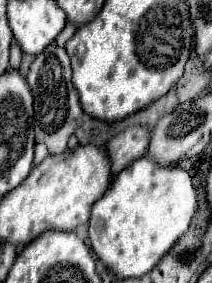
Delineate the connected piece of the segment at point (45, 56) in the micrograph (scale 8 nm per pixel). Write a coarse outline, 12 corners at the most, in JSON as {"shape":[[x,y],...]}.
{"shape":[[67,52],[33,60],[35,140],[63,154],[83,120]]}

